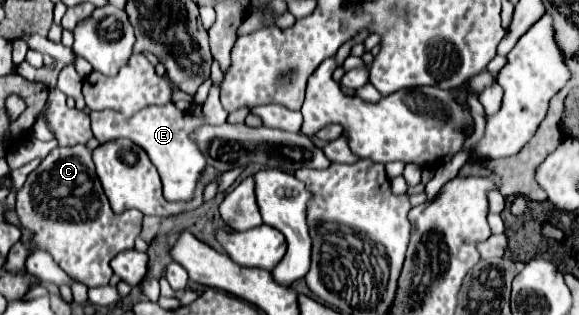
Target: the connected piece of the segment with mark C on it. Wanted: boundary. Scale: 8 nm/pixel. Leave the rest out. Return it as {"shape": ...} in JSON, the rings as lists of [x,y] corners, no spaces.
{"shape":[[[86,145],[52,149],[18,191],[16,213],[22,219],[22,227],[34,233],[38,245],[50,251],[60,269],[88,287],[108,285],[112,277],[112,257],[134,249],[134,239],[142,229],[140,211],[128,209],[116,215],[110,209]]]}

